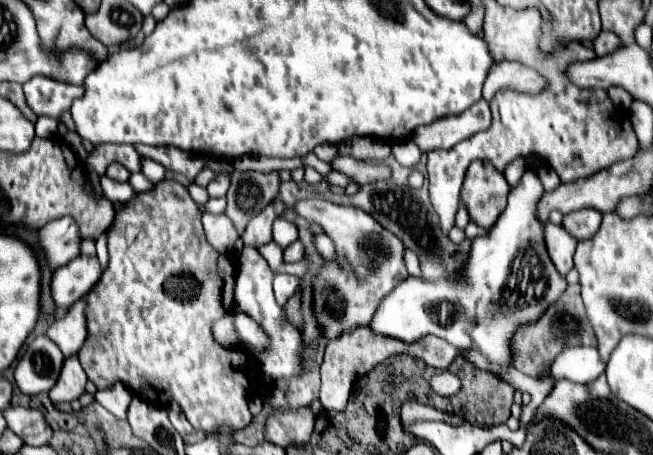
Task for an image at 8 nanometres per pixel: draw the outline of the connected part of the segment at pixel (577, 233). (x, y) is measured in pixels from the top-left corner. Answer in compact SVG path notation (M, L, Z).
M589 208L589 210L577 210L573 214L563 216L563 228L575 238L575 240L589 240L593 234L597 234L601 226L601 212Z

